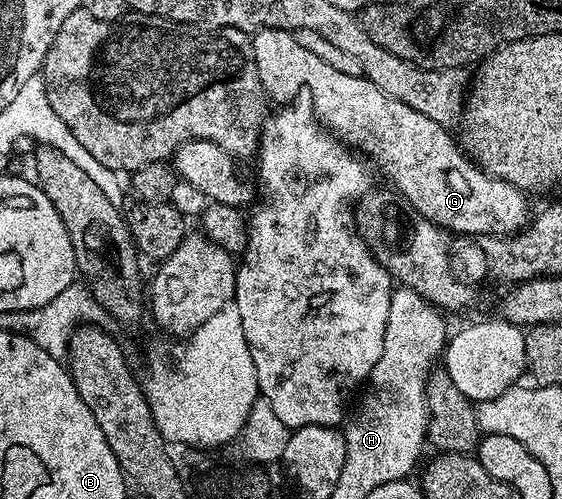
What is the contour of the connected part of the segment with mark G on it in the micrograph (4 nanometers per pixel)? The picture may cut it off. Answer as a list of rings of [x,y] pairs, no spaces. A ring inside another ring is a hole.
[[[263,29],[252,36],[252,41],[255,69],[261,86],[265,88],[266,96],[272,102],[274,99],[277,105],[289,105],[296,100],[293,98],[306,87],[310,97],[313,98],[311,110],[321,120],[322,127],[332,131],[350,148],[364,153],[374,164],[377,162],[385,170],[386,177],[394,183],[390,184],[397,194],[404,197],[419,213],[423,213],[427,221],[431,221],[437,227],[445,228],[446,232],[458,231],[461,235],[472,235],[472,237],[510,236],[521,231],[530,222],[531,212],[529,213],[529,203],[525,200],[528,199],[526,192],[481,170],[465,154],[458,140],[454,136],[453,139],[449,136],[452,134],[447,128],[431,121],[431,117],[423,117],[419,109],[411,109],[411,105],[403,105],[403,101],[383,93],[379,85],[375,85],[362,74],[339,73],[339,69],[327,65],[327,61],[315,57],[311,49],[303,49],[294,32]]]

